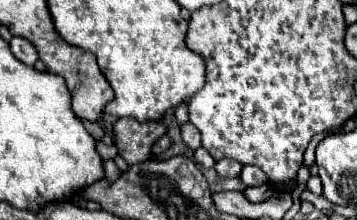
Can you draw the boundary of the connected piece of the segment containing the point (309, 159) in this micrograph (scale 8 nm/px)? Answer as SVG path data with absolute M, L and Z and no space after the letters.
M325 130L325 132L321 132L321 134L317 134L312 138L304 154L303 163L307 167L310 168L310 166L312 166L315 163L315 160L316 160L315 151L316 151L317 145L321 140L323 140L327 136L327 134L331 134L331 132L333 132L333 130Z

